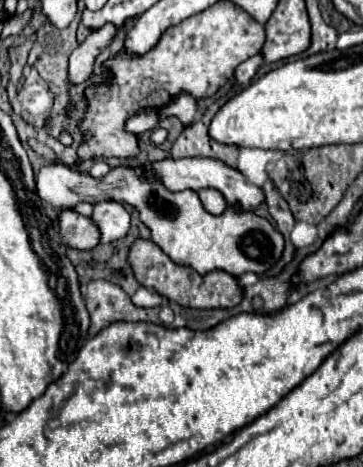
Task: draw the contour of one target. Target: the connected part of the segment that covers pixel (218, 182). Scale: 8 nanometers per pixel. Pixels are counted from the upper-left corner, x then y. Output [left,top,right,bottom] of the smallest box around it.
[144,157,262,211]

